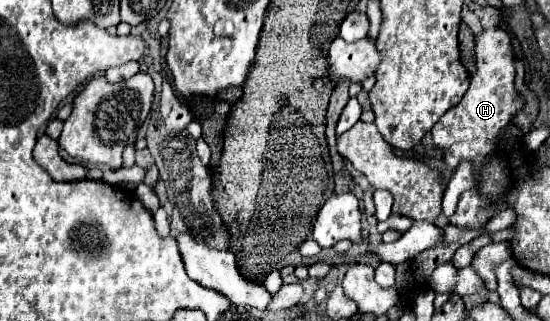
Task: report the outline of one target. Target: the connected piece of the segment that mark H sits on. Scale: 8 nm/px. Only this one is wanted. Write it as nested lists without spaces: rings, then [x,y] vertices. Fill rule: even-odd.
[[[500,28],[484,30],[476,38],[476,72],[470,74],[470,88],[458,106],[448,110],[432,128],[432,140],[444,150],[444,160],[450,170],[460,160],[472,160],[476,164],[476,180],[482,158],[492,152],[492,142],[498,132],[512,120],[522,108],[522,100],[514,88],[514,50],[510,46],[510,34]]]

